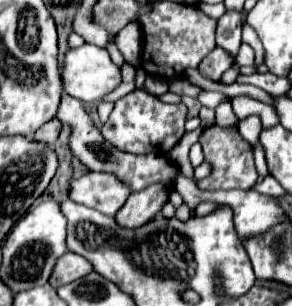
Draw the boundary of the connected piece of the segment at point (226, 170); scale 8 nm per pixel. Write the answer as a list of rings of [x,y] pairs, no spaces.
[[[217,125],[203,129],[199,143],[205,153],[205,161],[211,165],[211,177],[197,181],[197,187],[203,191],[217,189],[249,189],[257,181],[257,171],[253,165],[253,155],[249,143],[239,135],[237,129],[221,129]]]

